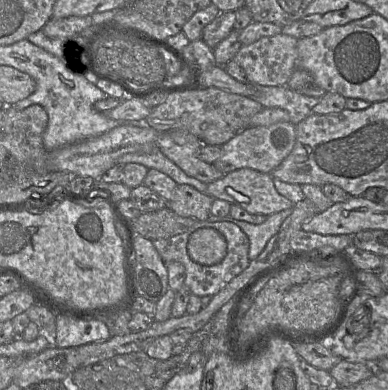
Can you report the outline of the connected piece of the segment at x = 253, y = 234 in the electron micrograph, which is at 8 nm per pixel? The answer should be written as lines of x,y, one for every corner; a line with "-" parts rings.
291,209
282,210
267,217
266,221
259,225
227,217
213,217
210,215
207,221
230,222
237,225
249,239
249,259
256,259
266,247
268,241
279,231
284,220
290,215

